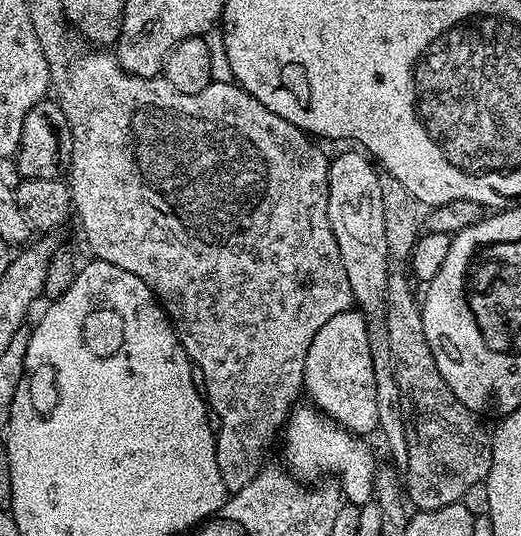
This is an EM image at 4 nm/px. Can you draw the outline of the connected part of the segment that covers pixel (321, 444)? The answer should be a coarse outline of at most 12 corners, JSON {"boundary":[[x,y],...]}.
{"boundary":[[317,406],[284,427],[290,473],[329,469],[347,503],[374,496],[369,441]]}

